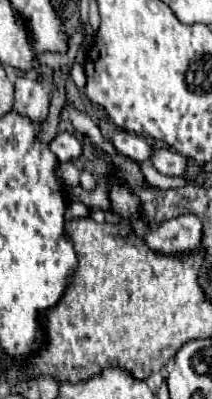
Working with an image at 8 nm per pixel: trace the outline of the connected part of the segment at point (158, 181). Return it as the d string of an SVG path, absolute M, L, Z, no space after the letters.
M145 160L141 164L141 170L143 170L145 178L149 180L149 184L155 186L155 188L179 188L179 186L185 186L187 180L189 180L189 178L183 178L183 176L163 176L153 168L153 164L149 160Z

